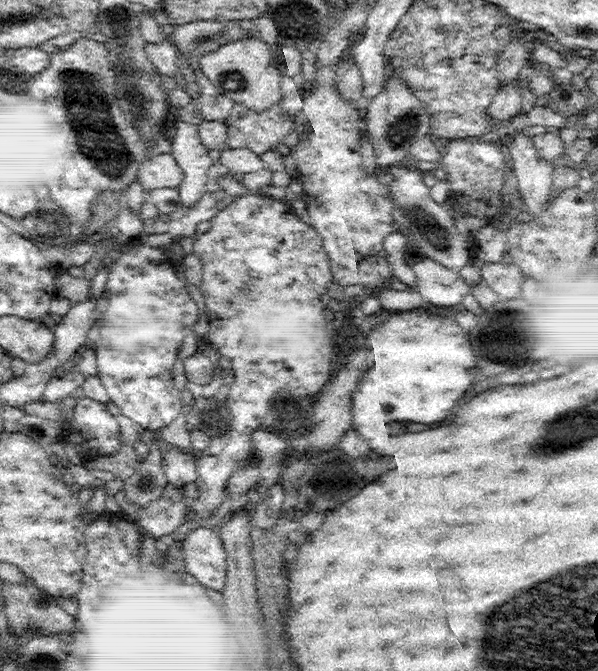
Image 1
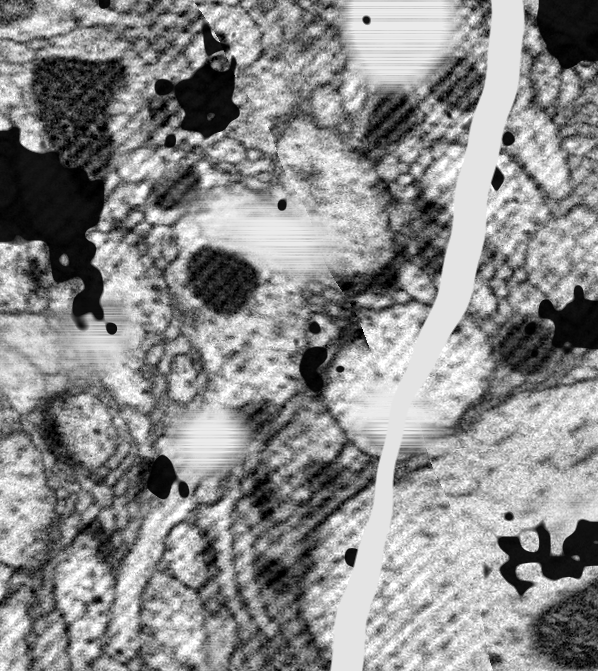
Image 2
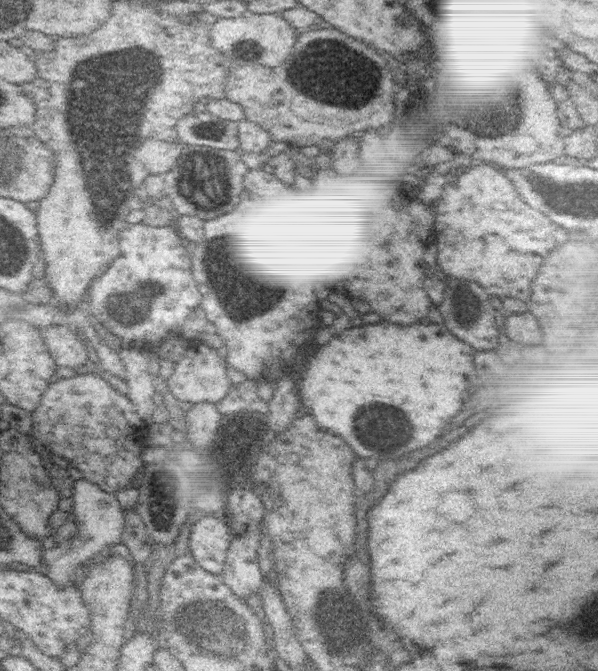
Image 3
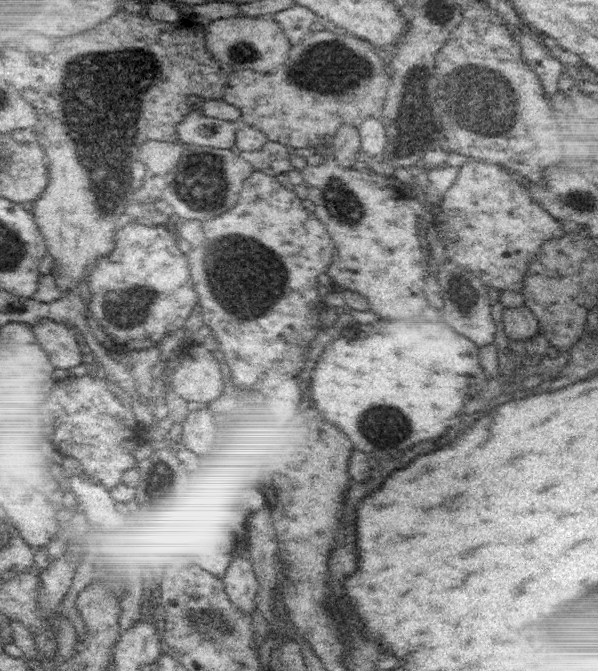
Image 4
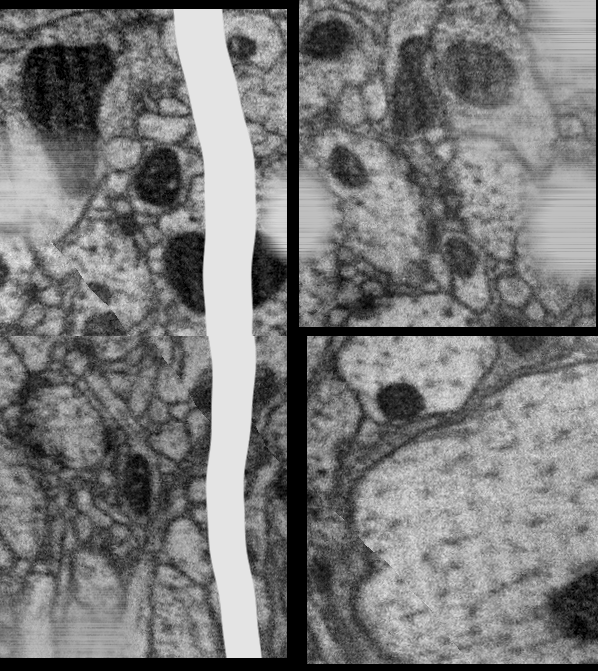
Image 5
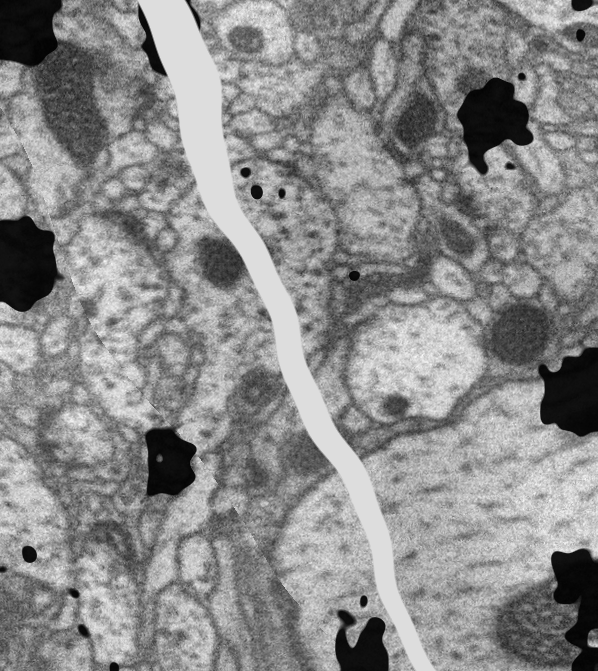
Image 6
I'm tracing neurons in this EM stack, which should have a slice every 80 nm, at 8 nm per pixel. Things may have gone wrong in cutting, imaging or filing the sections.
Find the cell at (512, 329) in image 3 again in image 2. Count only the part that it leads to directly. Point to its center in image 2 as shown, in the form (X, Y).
(526, 298)

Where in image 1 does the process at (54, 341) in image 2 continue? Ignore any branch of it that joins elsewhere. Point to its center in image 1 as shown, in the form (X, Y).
(30, 341)

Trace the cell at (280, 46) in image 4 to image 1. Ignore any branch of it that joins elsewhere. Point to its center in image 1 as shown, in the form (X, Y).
(241, 70)

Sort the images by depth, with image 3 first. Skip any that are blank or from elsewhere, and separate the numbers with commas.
3, 4, 5, 2, 6, 1

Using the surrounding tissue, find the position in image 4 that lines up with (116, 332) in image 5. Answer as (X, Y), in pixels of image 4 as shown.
(136, 307)

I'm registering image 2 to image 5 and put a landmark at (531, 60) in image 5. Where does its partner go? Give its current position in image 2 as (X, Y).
(541, 77)

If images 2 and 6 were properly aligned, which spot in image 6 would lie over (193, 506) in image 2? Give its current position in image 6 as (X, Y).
(205, 519)

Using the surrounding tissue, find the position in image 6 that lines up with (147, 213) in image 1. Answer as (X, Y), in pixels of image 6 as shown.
(116, 188)

